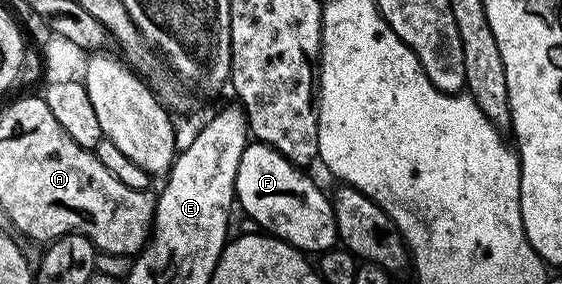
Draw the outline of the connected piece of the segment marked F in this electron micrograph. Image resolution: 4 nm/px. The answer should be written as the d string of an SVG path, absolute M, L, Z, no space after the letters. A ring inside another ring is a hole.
M257 142L247 143L244 154L240 158L240 170L236 170L236 186L234 195L239 209L243 208L256 223L259 224L263 233L277 236L279 240L290 244L303 254L321 254L335 247L339 243L338 231L336 230L336 218L334 206L329 195L326 196L314 185L310 176L305 176L299 165L288 162L284 154L272 150L266 144Z

